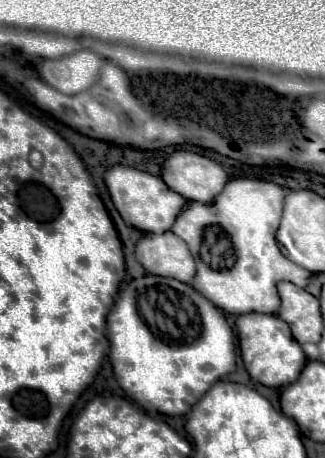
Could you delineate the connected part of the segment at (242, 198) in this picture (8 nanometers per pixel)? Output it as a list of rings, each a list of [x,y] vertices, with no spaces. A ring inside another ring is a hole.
[[[233,178],[227,182],[223,194],[215,198],[215,206],[203,206],[201,202],[189,202],[175,220],[171,232],[183,238],[197,262],[197,274],[191,286],[199,290],[209,302],[219,306],[229,314],[247,314],[247,312],[263,312],[277,314],[279,310],[279,294],[277,282],[287,280],[299,288],[305,288],[309,282],[309,272],[295,262],[287,260],[275,240],[275,232],[279,228],[279,218],[283,210],[285,190],[273,182],[253,180],[253,178]],[[221,226],[225,232],[235,232],[235,266],[231,270],[213,270],[203,264],[199,258],[199,248],[203,242],[205,228]]]

